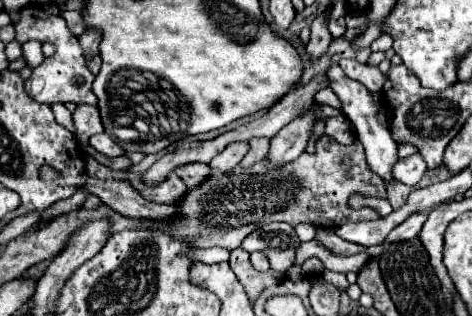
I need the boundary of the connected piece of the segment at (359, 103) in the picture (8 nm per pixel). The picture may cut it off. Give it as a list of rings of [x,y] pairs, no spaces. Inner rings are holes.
[[[331,63],[331,65],[327,67],[325,75],[327,75],[327,79],[329,79],[329,87],[335,91],[335,95],[337,95],[339,101],[341,101],[341,111],[349,117],[349,121],[351,121],[353,127],[355,127],[357,139],[359,139],[359,141],[363,143],[363,147],[365,147],[365,157],[367,157],[369,169],[371,169],[375,175],[379,175],[385,183],[393,183],[395,179],[393,179],[391,171],[393,171],[393,165],[399,161],[399,157],[397,157],[397,143],[395,143],[395,139],[391,137],[391,131],[389,131],[387,127],[383,127],[383,125],[375,119],[375,115],[377,115],[379,109],[373,105],[373,99],[371,99],[369,89],[367,89],[363,83],[359,83],[359,81],[355,81],[355,79],[349,79],[337,63]]]

